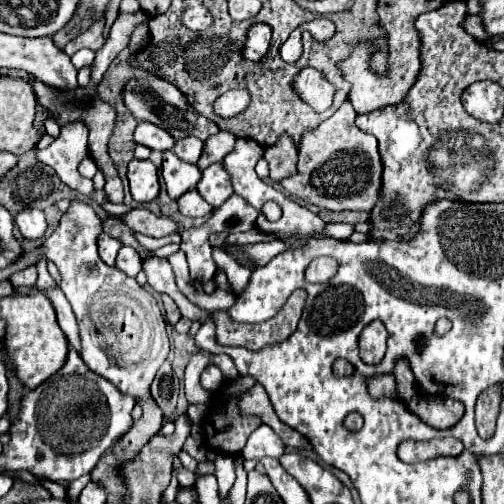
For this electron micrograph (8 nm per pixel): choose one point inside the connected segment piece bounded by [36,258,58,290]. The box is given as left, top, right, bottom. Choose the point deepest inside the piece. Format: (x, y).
(45, 281)

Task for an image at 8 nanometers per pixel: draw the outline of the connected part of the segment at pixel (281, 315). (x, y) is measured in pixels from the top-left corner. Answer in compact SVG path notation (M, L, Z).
M304 289L295 290L282 310L262 324L234 322L226 312L214 312L216 340L224 346L242 346L248 350L262 350L262 346L278 344L296 330L306 299Z

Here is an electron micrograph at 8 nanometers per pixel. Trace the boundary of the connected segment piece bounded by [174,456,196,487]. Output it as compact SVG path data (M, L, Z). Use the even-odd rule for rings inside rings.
M178 456L174 458L174 468L178 470L178 481L181 486L189 487L194 486L196 482L196 476L190 472L190 470L186 470L186 468L182 468L182 464L180 464L180 460L178 460Z

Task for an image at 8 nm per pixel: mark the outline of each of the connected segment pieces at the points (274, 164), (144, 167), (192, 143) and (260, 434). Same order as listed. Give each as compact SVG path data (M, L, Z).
M282 136L278 144L274 144L272 148L266 148L264 158L270 164L272 182L280 182L280 180L296 174L298 150L296 150L294 142L288 136Z
M132 160L128 164L130 192L136 202L152 202L160 192L158 170L150 160Z
M184 138L184 140L178 140L176 146L174 146L174 152L178 158L182 158L184 162L190 162L190 164L196 164L200 154L202 154L202 146L204 142L198 140L198 138Z
M262 424L260 428L256 428L250 438L248 444L244 448L244 460L260 460L264 456L272 456L272 458L280 458L284 454L286 446L284 442L276 436L276 432Z

